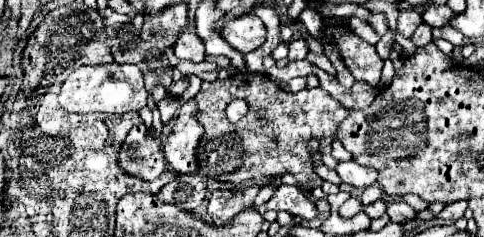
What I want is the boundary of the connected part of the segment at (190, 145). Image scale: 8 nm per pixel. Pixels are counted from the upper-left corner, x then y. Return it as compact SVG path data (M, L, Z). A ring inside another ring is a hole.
M192 98L182 104L178 122L176 122L172 134L168 136L168 140L164 142L164 154L174 172L192 174L194 170L198 170L194 150L198 148L202 134L204 134L204 128L196 118L196 98Z

